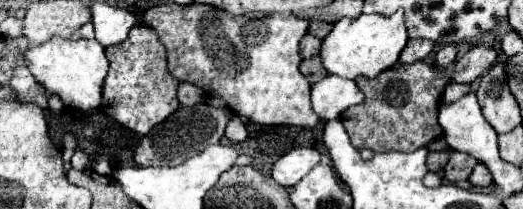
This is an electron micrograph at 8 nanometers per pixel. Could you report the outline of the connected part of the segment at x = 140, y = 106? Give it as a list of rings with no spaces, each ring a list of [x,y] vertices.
[[[146,25],[132,27],[126,41],[106,47],[106,59],[110,61],[110,71],[104,81],[102,109],[126,129],[146,135],[180,107],[176,99],[178,81],[166,67],[166,49],[154,29]]]

